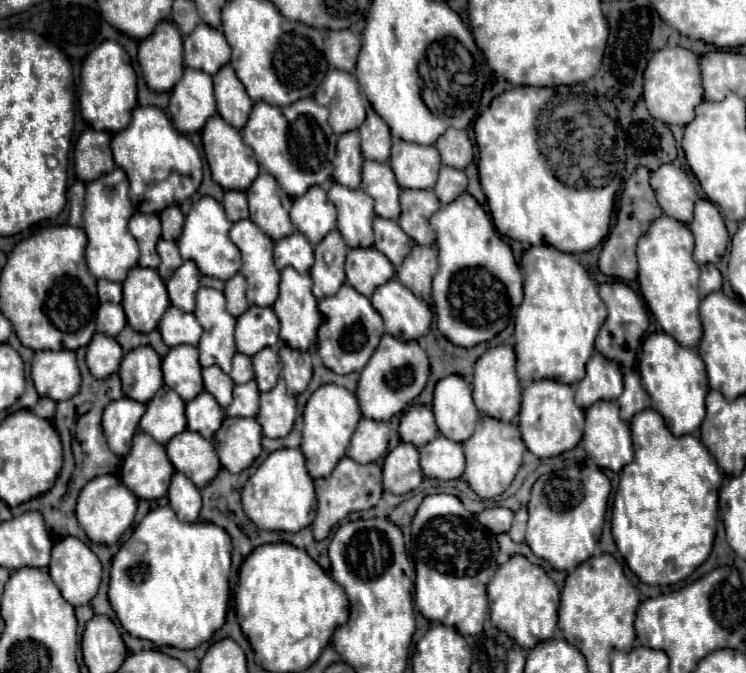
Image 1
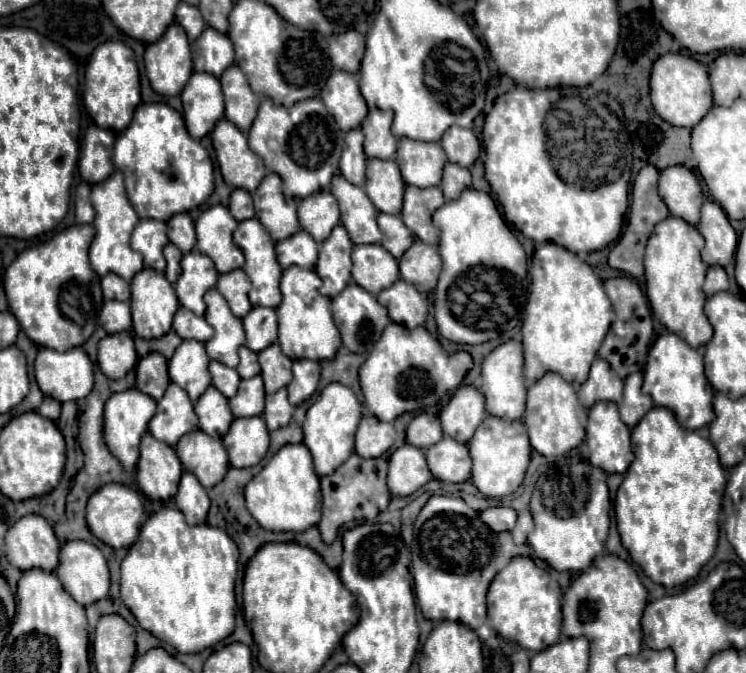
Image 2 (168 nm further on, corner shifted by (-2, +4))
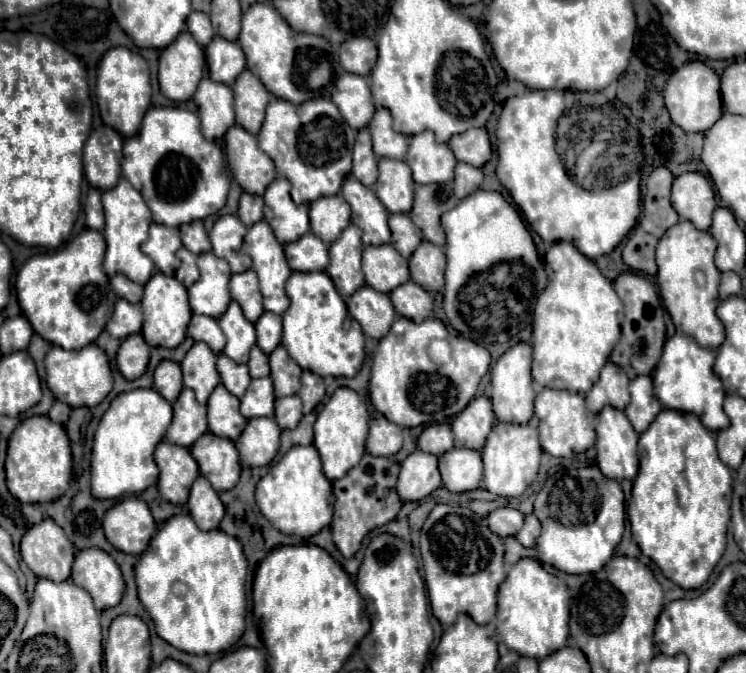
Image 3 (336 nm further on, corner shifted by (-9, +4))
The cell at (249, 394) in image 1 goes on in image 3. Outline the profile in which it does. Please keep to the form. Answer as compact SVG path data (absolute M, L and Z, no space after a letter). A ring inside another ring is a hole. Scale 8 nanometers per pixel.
M252 379L250 387L246 389L246 395L240 399L240 413L246 419L252 417L272 417L274 409L274 391L272 391L272 379Z

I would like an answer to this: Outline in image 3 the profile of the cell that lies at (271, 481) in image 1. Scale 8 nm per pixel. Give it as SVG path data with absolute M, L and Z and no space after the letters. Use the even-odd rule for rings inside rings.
M294 445L276 465L272 465L268 475L264 475L256 485L256 503L260 513L286 535L308 539L320 529L328 527L334 513L332 483L322 473L322 463L316 447Z

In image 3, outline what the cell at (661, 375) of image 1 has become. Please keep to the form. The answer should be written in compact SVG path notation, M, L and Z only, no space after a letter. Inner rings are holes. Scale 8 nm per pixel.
M676 333L666 341L664 353L660 357L660 365L656 365L656 369L652 371L652 379L654 379L654 393L664 407L696 413L696 417L700 417L704 427L708 427L710 431L720 431L728 427L730 421L722 409L724 403L722 383L712 373L714 359L716 353L712 349L704 349L696 345L692 337Z

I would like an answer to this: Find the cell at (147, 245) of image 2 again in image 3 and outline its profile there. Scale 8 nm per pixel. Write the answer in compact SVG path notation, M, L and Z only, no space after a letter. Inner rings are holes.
M158 223L150 225L148 241L142 245L144 253L164 275L174 275L174 271L180 267L180 259L176 259L176 251L180 247L180 231Z

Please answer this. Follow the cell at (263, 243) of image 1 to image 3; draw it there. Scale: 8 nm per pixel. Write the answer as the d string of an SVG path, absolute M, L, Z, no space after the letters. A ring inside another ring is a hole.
M258 221L256 225L248 227L242 251L250 253L250 257L252 257L252 269L256 271L258 281L260 281L260 293L262 293L262 299L264 299L264 309L282 315L290 305L290 299L286 297L284 285L286 285L286 279L290 277L292 271L290 271L290 267L286 263L282 245L276 241L276 237L274 237L274 233L272 233L272 229L270 229L270 225L266 221Z

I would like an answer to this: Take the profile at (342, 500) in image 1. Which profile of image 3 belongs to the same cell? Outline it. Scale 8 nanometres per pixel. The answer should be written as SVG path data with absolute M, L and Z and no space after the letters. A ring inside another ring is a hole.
M364 453L364 457L356 467L352 467L342 479L336 479L332 483L336 501L334 501L334 519L330 523L330 529L332 529L332 539L344 557L352 557L360 549L360 543L370 529L380 527L398 515L402 507L398 493L394 493L398 471L400 465L394 463L392 459Z

